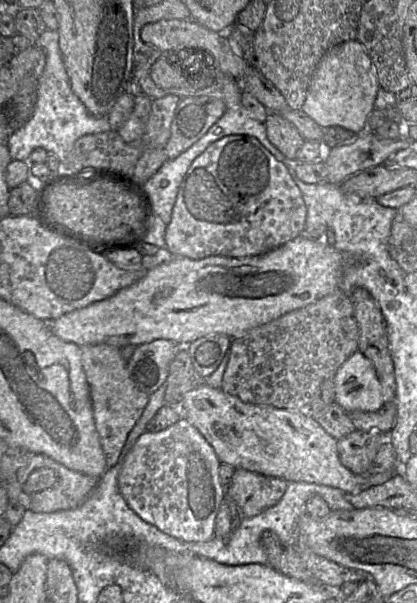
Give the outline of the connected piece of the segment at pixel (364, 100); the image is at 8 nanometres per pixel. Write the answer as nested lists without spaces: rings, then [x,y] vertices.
[[[349,40],[330,48],[320,59],[301,110],[322,128],[340,126],[359,134],[373,111],[379,90],[374,65],[364,46]]]

